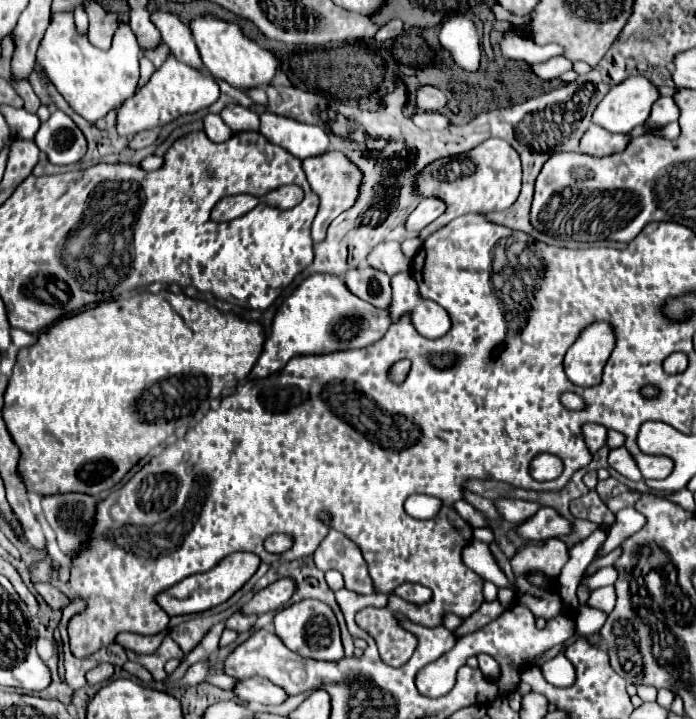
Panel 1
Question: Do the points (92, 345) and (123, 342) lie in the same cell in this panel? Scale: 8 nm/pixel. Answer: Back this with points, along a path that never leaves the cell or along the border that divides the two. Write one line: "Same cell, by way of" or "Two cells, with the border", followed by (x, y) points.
Same cell, by way of (106, 346)

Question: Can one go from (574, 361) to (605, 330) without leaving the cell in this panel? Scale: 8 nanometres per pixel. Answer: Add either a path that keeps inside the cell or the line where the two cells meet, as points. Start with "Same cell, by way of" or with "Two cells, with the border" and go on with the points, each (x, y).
Same cell, by way of (597, 333)

